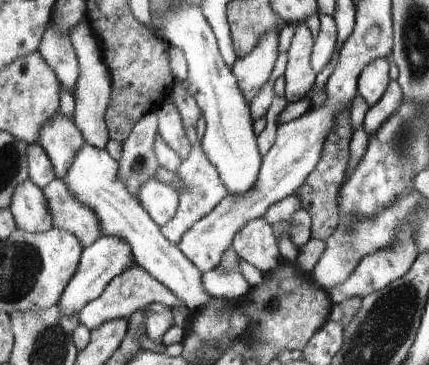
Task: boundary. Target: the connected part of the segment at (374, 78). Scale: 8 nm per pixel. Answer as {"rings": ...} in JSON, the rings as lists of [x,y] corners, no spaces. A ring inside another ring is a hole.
{"rings":[[[383,59],[371,61],[357,79],[357,91],[369,107],[379,103],[387,85],[389,85],[389,62]]]}

